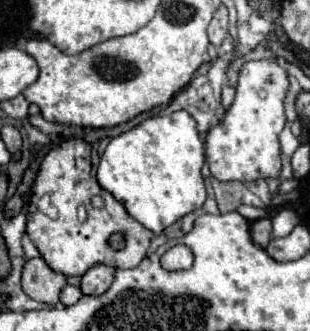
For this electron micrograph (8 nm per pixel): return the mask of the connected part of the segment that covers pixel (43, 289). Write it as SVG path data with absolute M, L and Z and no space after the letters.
M42 258L26 260L22 270L22 288L30 298L56 306L64 286L66 276L50 270Z

